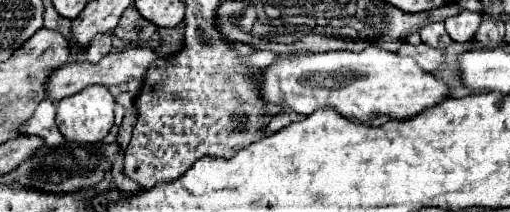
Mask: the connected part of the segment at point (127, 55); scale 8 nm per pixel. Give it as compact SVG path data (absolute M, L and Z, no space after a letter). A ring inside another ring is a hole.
M128 49L128 51L116 51L116 53L108 53L106 57L102 57L102 61L98 63L88 63L88 61L70 61L64 67L60 67L58 71L54 71L48 79L48 97L50 99L64 99L70 97L78 91L82 91L88 85L124 85L128 83L128 79L138 79L144 81L148 67L162 59L154 49Z

